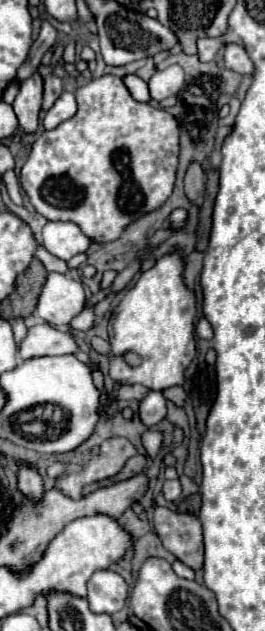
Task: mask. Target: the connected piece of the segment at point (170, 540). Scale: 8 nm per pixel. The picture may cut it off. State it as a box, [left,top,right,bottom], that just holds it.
[155,507,203,569]

